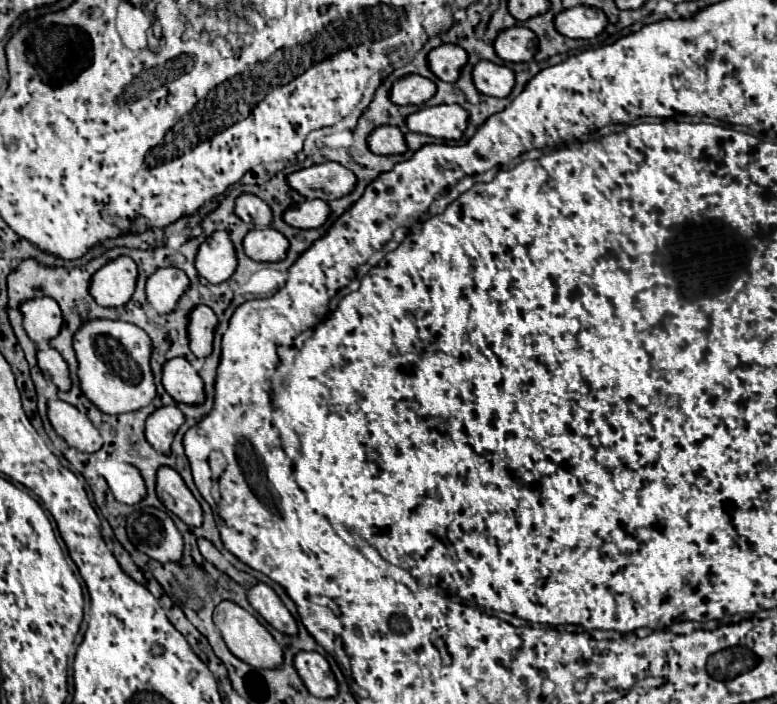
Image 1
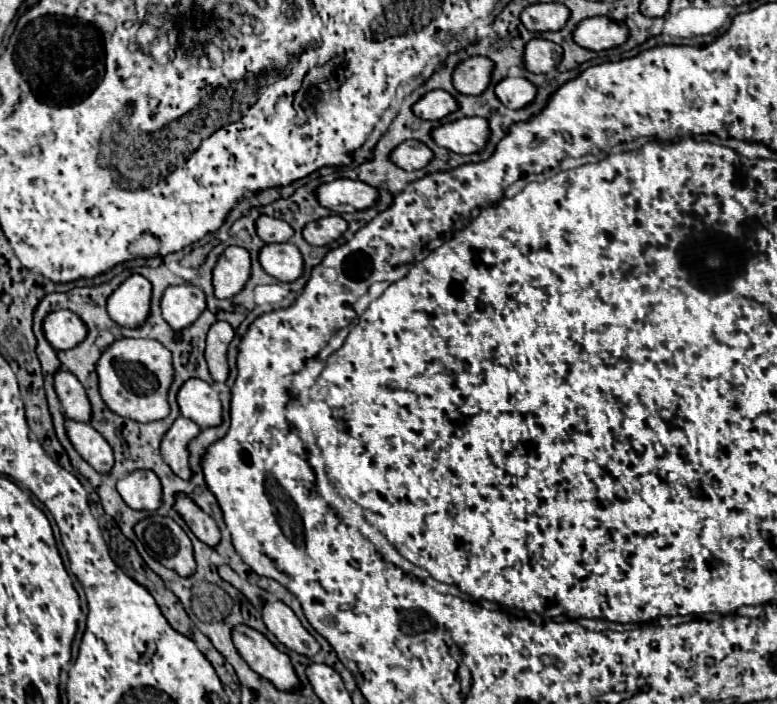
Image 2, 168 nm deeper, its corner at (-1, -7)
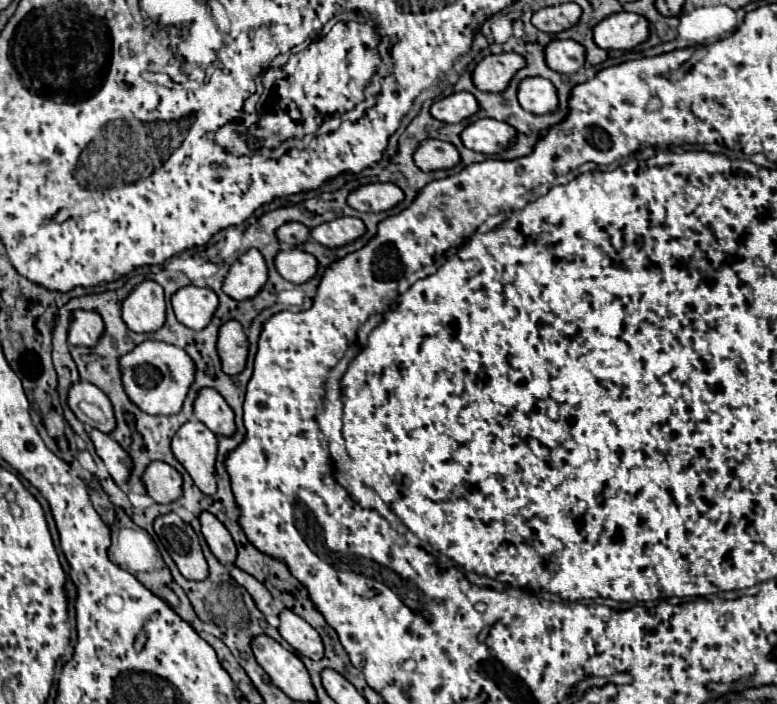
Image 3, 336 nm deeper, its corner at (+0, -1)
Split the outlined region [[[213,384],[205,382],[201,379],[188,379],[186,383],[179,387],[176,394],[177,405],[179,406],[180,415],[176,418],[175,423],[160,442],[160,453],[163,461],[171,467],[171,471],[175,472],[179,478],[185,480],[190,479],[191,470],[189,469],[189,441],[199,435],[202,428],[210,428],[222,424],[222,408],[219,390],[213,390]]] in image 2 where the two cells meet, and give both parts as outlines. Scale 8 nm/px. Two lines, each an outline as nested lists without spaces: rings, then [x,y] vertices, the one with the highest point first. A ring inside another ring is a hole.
[[[188,379],[186,383],[179,387],[176,394],[177,405],[179,406],[180,416],[193,420],[195,424],[202,428],[210,428],[222,424],[222,408],[219,390],[213,390],[213,384],[205,382],[201,379]]]
[[[179,415],[160,442],[163,461],[179,478],[190,479],[192,472],[189,469],[188,445],[190,440],[199,435],[200,430],[201,427],[193,420]]]

